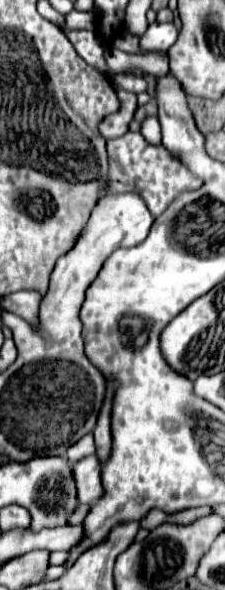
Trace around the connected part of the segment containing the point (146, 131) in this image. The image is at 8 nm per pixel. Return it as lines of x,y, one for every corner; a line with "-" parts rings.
148,116
142,120
140,124
140,134
148,140
148,142
160,142
160,124
156,116

